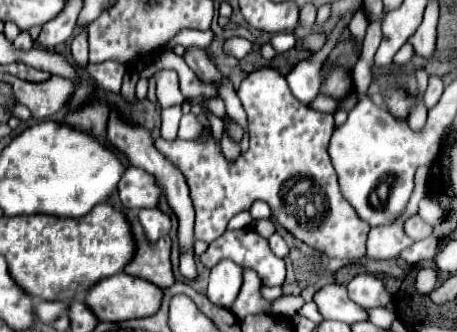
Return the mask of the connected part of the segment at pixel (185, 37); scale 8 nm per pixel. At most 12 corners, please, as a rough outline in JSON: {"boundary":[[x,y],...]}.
{"boundary":[[183,29],[169,45],[207,47],[213,40],[209,29]]}

